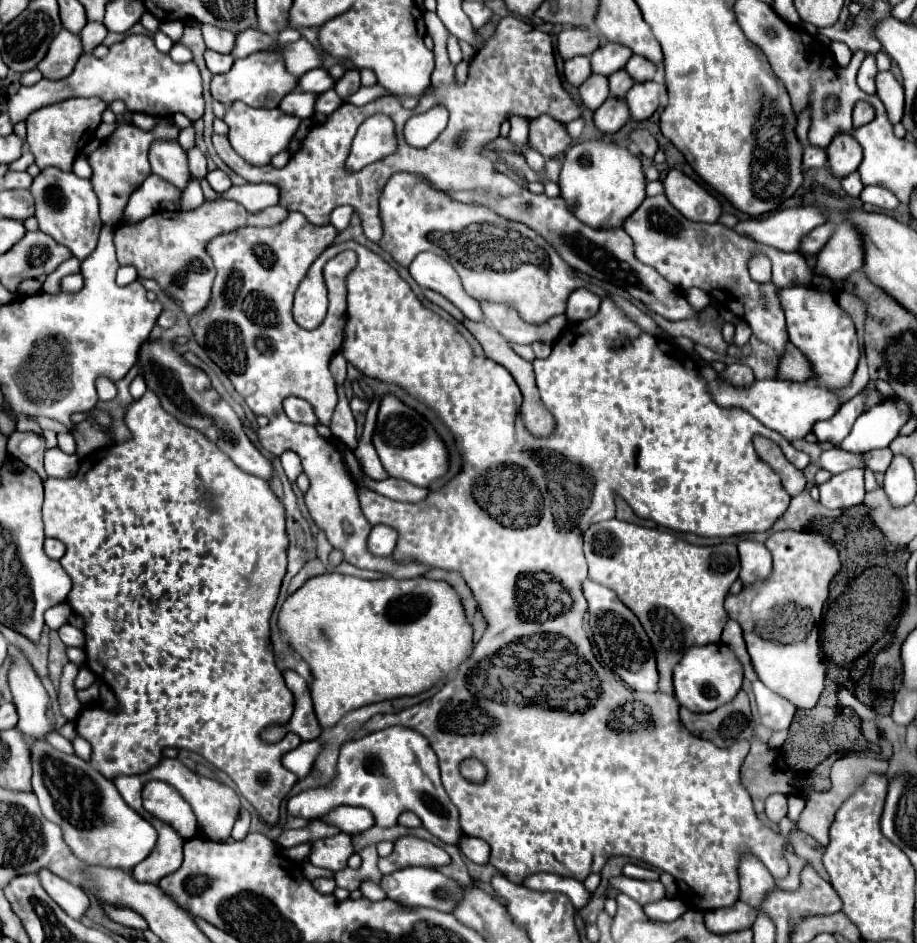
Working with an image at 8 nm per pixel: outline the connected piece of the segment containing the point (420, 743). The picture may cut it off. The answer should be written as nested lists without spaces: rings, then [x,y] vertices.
[[[388,727],[374,731],[362,739],[344,743],[339,750],[334,779],[322,787],[306,789],[290,797],[288,813],[312,821],[328,815],[340,805],[370,809],[375,824],[383,828],[395,825],[402,811],[412,811],[422,819],[422,825],[440,841],[458,845],[462,837],[458,809],[440,783],[436,753],[420,733],[406,727]]]

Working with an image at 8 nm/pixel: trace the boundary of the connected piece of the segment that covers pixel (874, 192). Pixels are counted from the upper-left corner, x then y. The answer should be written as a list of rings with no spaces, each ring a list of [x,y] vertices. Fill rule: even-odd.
[[[864,187],[860,199],[862,199],[862,203],[874,205],[874,207],[880,207],[886,211],[892,211],[900,205],[900,201],[894,197],[894,193],[890,193],[884,187]]]

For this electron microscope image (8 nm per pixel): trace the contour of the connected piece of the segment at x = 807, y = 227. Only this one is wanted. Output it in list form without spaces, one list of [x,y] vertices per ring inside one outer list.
[[[794,207],[784,211],[772,211],[758,219],[742,221],[734,227],[734,231],[756,243],[770,245],[778,251],[796,251],[800,237],[804,237],[804,233],[810,233],[822,223],[826,223],[824,209]]]

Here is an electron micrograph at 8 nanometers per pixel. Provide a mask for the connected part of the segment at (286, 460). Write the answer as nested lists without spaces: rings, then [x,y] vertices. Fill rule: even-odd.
[[[284,451],[284,453],[280,455],[280,461],[282,461],[282,467],[284,467],[284,471],[286,471],[290,483],[294,483],[296,477],[302,473],[302,467],[300,467],[300,459],[298,459],[298,455],[296,455],[294,451]]]

